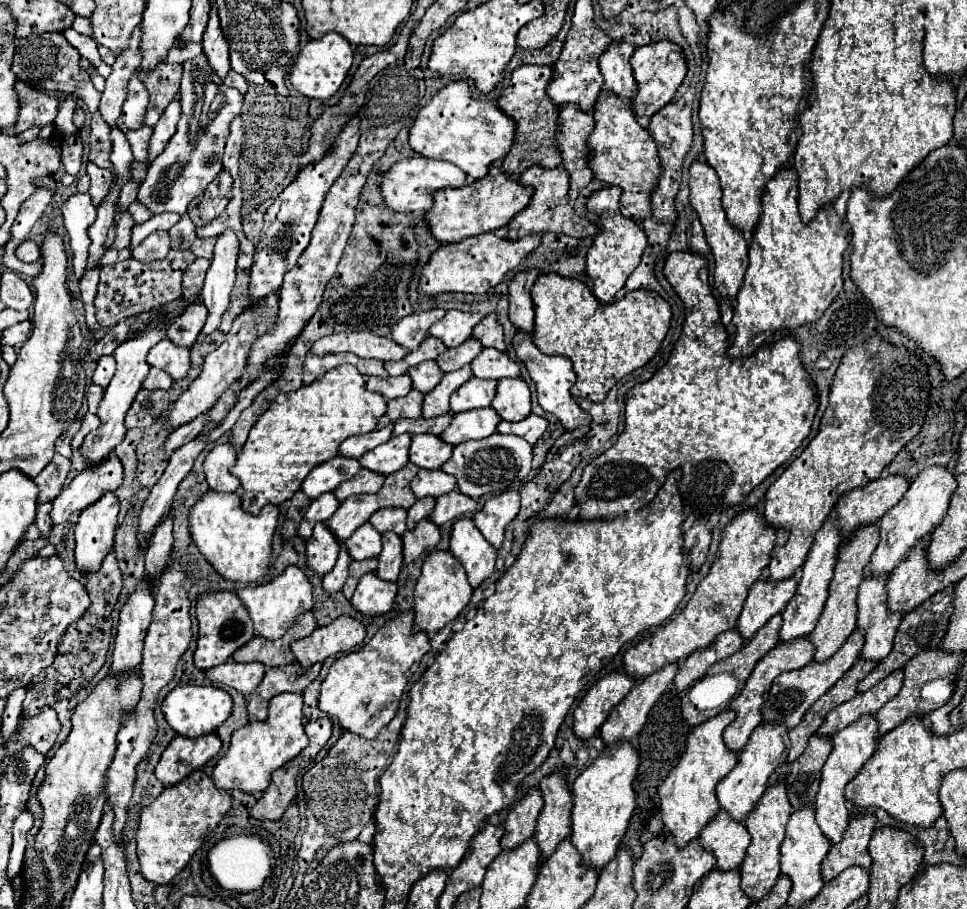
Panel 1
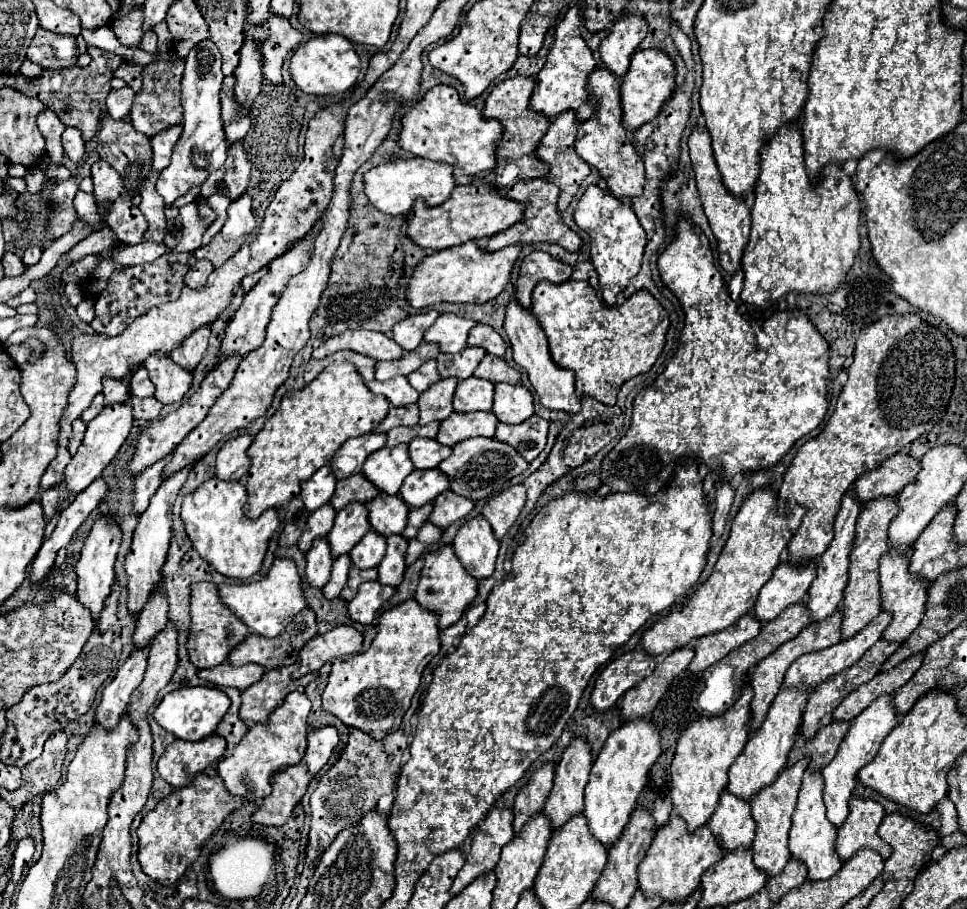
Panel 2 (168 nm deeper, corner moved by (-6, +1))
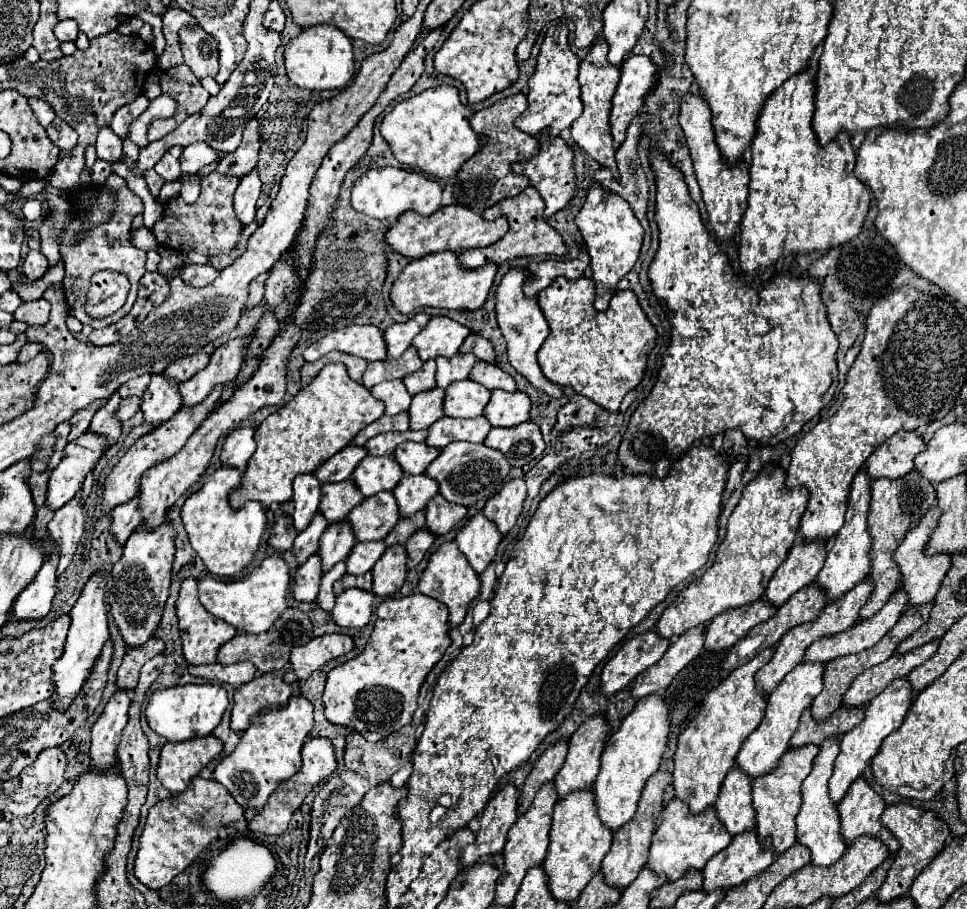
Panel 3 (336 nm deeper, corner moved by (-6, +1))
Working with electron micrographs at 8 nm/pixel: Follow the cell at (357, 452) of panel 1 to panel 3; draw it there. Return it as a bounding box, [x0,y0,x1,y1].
[315,445,367,483]

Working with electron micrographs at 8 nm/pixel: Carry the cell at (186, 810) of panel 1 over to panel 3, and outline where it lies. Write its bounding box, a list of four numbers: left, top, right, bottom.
[135,777,243,889]

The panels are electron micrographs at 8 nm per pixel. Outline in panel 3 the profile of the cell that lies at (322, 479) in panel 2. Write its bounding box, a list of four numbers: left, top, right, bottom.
[293,473,321,531]

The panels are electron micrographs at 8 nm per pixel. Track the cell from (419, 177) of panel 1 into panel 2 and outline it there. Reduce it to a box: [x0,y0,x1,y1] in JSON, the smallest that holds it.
[365,159,455,215]

